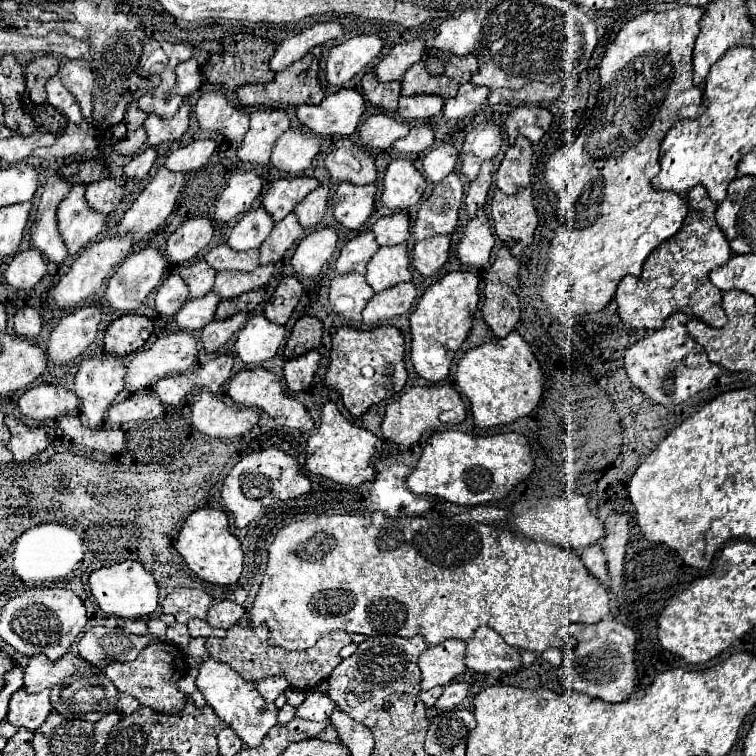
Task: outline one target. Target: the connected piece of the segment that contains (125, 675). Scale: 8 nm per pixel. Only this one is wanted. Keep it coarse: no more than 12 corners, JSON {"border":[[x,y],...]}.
{"border":[[153,643],[135,661],[107,665],[121,693],[179,715],[189,697],[181,649]]}

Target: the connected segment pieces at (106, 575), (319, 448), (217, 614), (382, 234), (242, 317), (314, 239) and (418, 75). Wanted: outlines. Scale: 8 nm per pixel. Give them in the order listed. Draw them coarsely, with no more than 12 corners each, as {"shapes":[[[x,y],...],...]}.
{"shapes":[[[139,561],[93,571],[89,587],[107,615],[157,609],[157,583]],[[335,403],[307,441],[305,469],[345,487],[373,481],[381,439]],[[215,601],[207,613],[211,627],[229,629],[241,619],[243,607]],[[393,213],[371,229],[379,245],[409,239],[409,217]],[[245,313],[211,321],[201,333],[207,353],[221,349],[247,321]],[[331,227],[307,235],[291,257],[295,277],[317,277],[337,247]],[[425,51],[403,95],[451,99],[477,73],[473,55]]]}

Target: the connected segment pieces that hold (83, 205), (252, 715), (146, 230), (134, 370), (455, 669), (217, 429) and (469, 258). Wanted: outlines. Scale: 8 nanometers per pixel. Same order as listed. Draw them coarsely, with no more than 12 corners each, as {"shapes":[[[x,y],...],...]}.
{"shapes":[[[73,185],[57,207],[57,229],[69,255],[85,249],[105,225]],[[213,657],[197,683],[245,747],[277,725],[277,707]],[[159,167],[117,235],[139,245],[171,215],[183,173]],[[191,333],[165,335],[127,363],[125,387],[145,389],[193,365]],[[447,639],[421,653],[421,689],[465,671],[465,641]],[[203,391],[191,405],[193,427],[209,437],[243,437],[255,409],[221,405]],[[483,211],[463,229],[457,257],[481,269],[495,241]]]}

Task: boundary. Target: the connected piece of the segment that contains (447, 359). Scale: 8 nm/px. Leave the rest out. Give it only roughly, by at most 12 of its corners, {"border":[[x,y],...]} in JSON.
{"border":[[447,273],[409,317],[411,361],[439,383],[469,335],[479,277]]}

